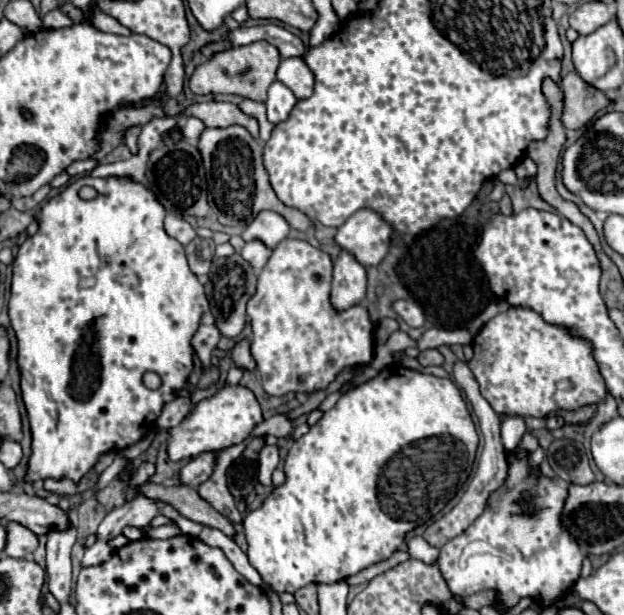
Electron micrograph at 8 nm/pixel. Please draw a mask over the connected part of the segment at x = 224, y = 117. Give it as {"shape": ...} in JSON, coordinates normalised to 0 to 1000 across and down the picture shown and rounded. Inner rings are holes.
{"shape":[[[311,167],[298,180],[288,184],[288,190],[317,190],[327,197],[330,207],[369,207],[369,203],[388,203],[401,213],[407,226],[413,226],[413,197],[394,184],[388,184],[372,167]]]}

